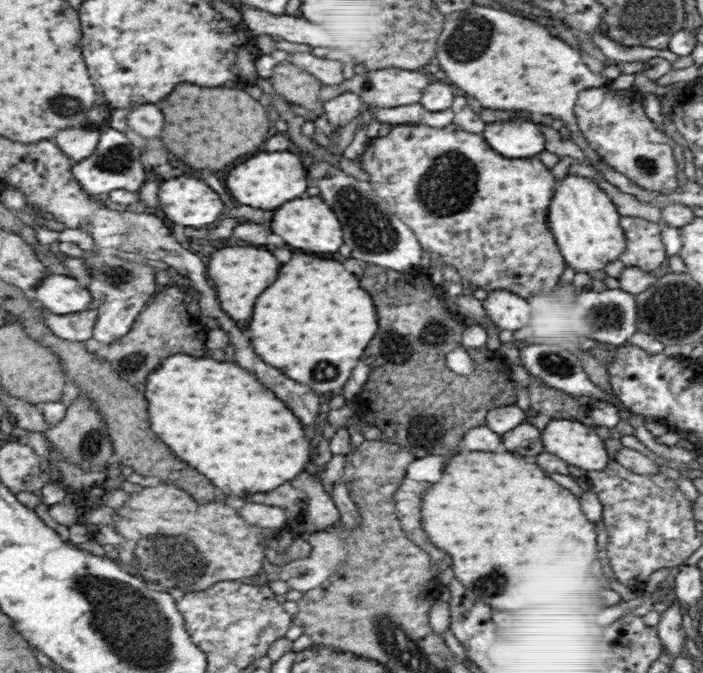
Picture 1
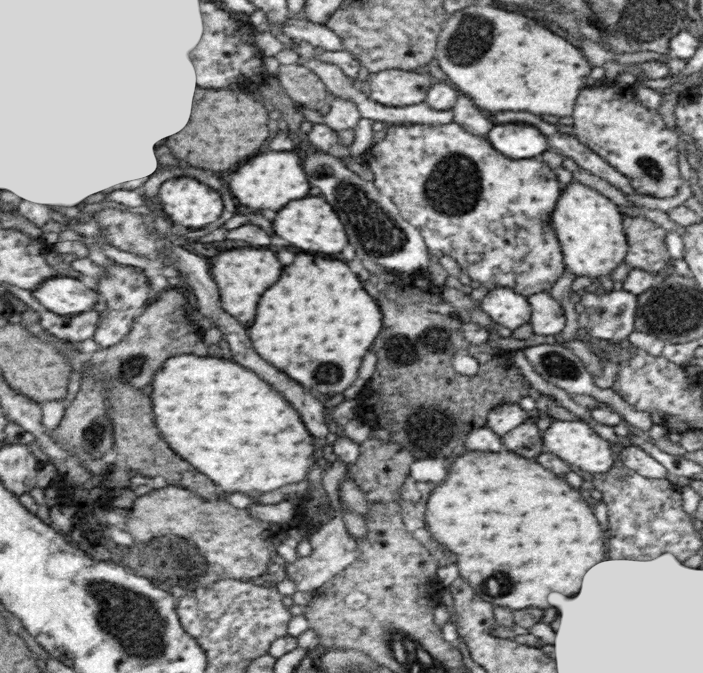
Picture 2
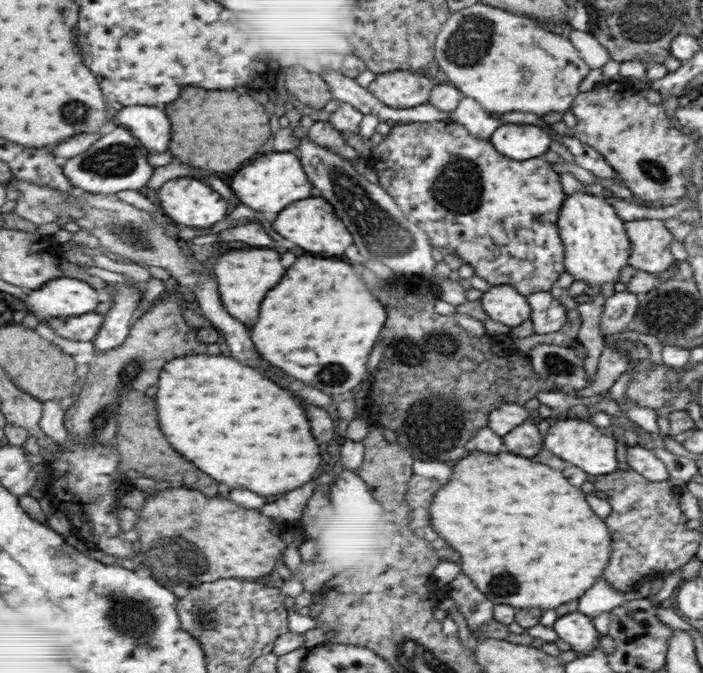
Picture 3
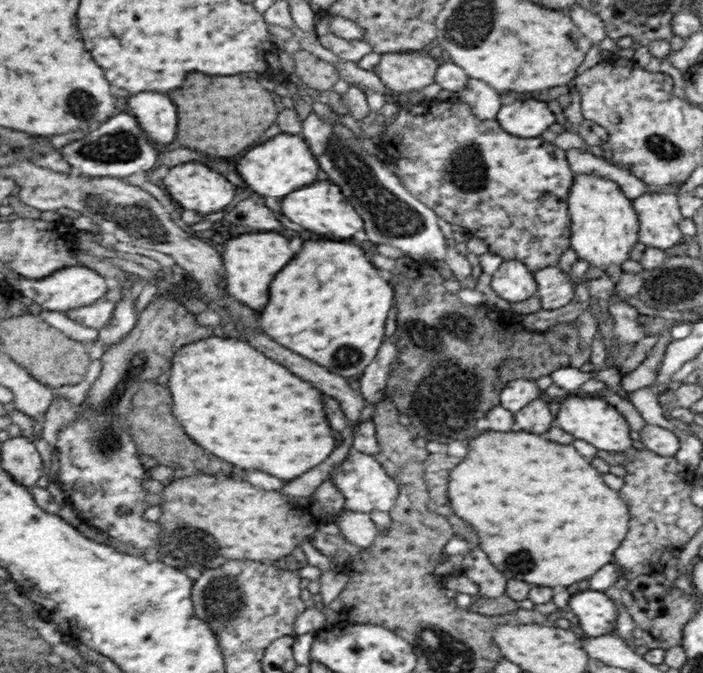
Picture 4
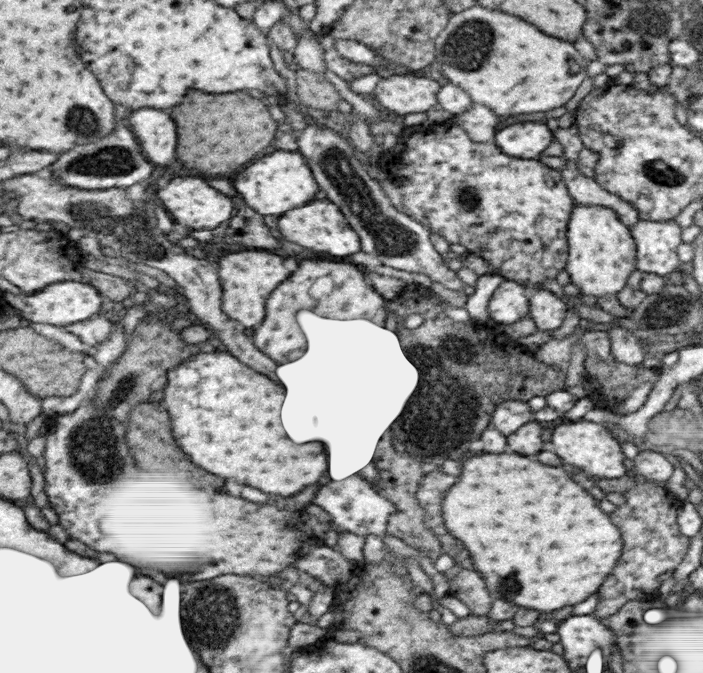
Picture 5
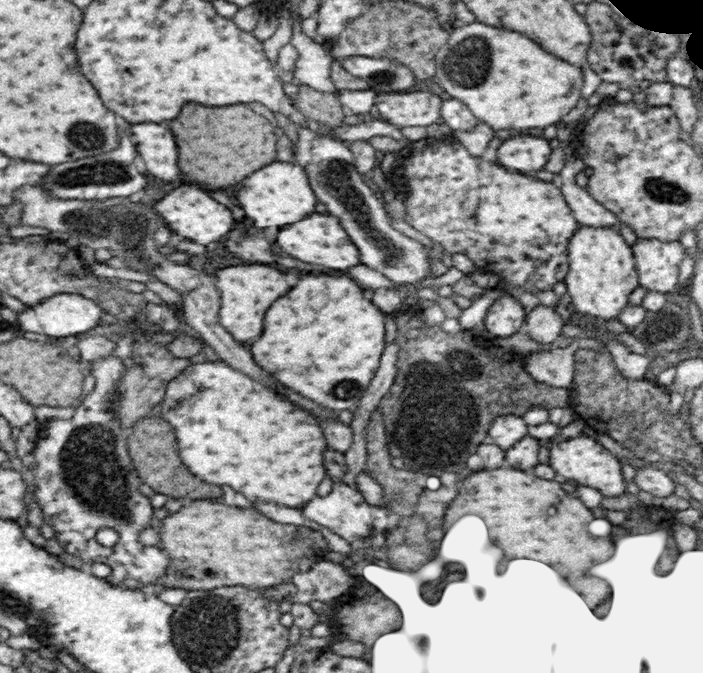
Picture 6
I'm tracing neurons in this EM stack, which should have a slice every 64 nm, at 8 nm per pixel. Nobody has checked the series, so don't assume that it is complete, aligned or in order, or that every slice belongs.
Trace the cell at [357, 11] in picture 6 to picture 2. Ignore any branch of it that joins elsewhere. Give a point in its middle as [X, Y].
[322, 0]

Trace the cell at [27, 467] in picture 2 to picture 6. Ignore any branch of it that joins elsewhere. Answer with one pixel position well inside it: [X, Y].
[5, 489]

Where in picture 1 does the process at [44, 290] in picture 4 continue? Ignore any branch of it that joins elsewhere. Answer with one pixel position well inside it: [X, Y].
[61, 294]

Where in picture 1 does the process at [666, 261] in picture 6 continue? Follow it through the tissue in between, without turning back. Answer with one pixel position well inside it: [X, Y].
[644, 251]

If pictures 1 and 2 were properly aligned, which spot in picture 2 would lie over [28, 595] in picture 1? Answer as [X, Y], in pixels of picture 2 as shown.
[28, 595]

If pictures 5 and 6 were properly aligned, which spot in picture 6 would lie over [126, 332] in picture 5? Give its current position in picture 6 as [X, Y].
[123, 343]

